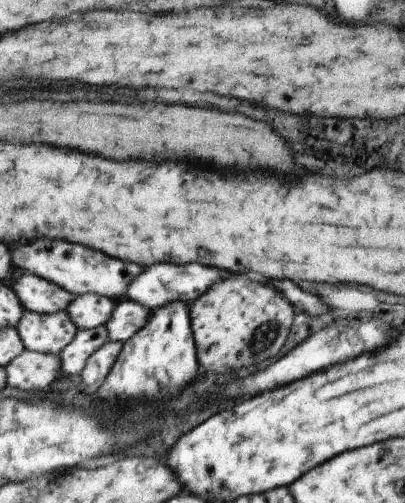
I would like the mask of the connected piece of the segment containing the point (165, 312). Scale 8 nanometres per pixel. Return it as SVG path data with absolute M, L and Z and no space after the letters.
M172 302L151 311L148 323L125 341L106 381L98 389L98 399L128 407L130 399L156 401L178 397L178 393L196 379L198 358L189 309L184 302Z

